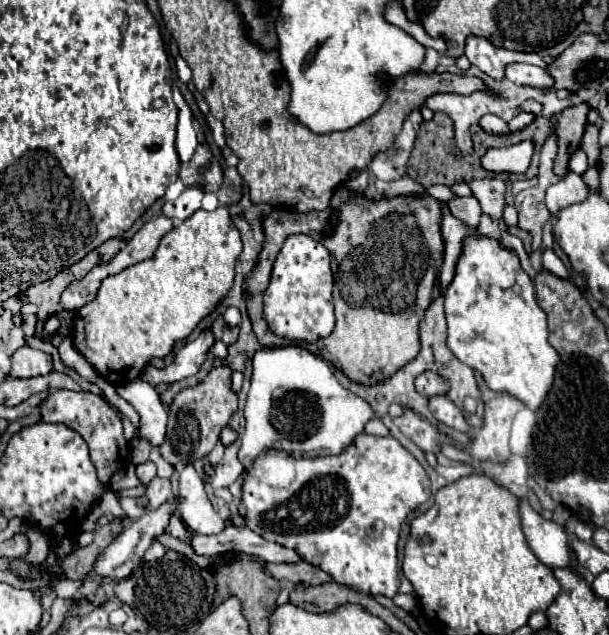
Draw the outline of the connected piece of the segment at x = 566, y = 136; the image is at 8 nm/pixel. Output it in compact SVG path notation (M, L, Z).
M576 104L558 114L556 120L556 138L558 138L558 154L554 160L556 176L564 178L568 172L570 156L580 148L580 140L586 128L586 116L590 112L588 104Z

